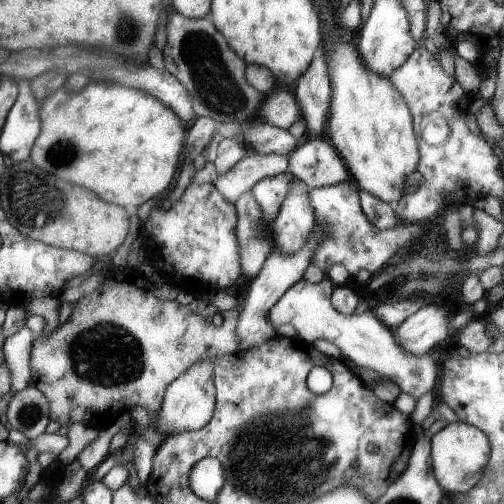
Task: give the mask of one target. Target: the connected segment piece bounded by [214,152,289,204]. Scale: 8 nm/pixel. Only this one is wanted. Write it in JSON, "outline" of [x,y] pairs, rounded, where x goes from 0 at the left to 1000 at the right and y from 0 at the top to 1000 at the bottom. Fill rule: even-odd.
{"outline":[[[500,302],[456,341],[437,349],[425,365],[456,405],[466,405],[484,381],[498,379],[500,369],[520,353],[567,343],[571,337],[571,308],[546,304],[520,308]]]}

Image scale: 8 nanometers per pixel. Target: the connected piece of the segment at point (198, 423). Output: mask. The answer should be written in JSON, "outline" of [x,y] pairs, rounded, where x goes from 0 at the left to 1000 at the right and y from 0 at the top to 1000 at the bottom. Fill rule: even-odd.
{"outline":[[[425,712],[401,714],[397,722],[385,722],[367,744],[345,754],[343,764],[327,780],[327,792],[321,794],[321,812],[313,817],[313,835],[310,847],[331,871],[357,857],[385,857],[405,849],[423,831],[429,815],[431,770],[425,752]]]}

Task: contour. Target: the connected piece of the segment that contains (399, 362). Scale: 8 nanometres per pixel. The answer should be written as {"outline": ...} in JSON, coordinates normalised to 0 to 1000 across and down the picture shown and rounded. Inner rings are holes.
{"outline":[[[647,546],[627,563],[597,554],[579,563],[567,581],[534,619],[534,639],[552,653],[565,643],[577,643],[589,659],[593,677],[623,683],[627,675],[651,675],[675,690],[683,718],[698,718],[722,734],[742,734],[760,752],[790,766],[794,778],[810,780],[823,790],[855,778],[869,758],[869,726],[853,702],[821,706],[806,698],[780,669],[780,657],[770,653],[734,617],[718,623],[685,627],[661,611],[661,573],[665,563]]]}

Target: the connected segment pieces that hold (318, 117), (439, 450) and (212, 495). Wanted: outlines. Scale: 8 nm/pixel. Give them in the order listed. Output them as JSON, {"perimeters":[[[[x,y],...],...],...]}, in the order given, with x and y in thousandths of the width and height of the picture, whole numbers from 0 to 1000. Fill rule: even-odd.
{"perimeters":[[[[631,99],[619,131],[587,167],[587,198],[597,214],[597,236],[607,244],[605,270],[639,266],[651,202],[655,202],[653,129],[643,101]]],[[[907,835],[881,845],[855,873],[859,940],[869,960],[883,968],[889,980],[921,980],[944,966],[962,938],[976,895],[964,861],[933,839]]],[[[431,909],[393,915],[375,940],[375,968],[391,990],[425,996],[444,964],[444,929]]]]}

